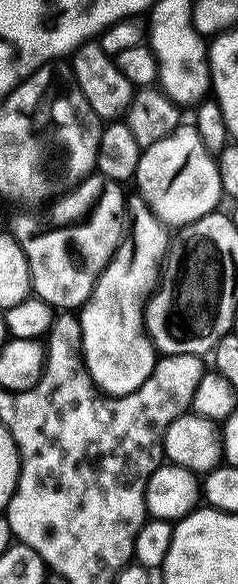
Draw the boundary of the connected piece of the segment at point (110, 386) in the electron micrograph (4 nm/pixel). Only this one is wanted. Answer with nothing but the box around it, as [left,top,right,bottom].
[80,194,171,397]

